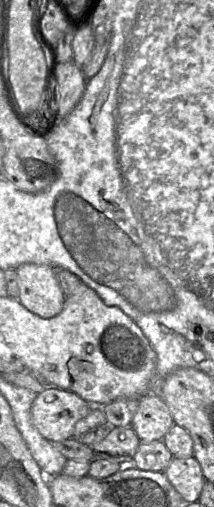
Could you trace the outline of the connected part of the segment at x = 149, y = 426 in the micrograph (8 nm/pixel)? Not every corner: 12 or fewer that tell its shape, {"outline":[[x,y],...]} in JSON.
{"outline":[[153,392],[131,423],[141,443],[163,440],[174,420]]}

